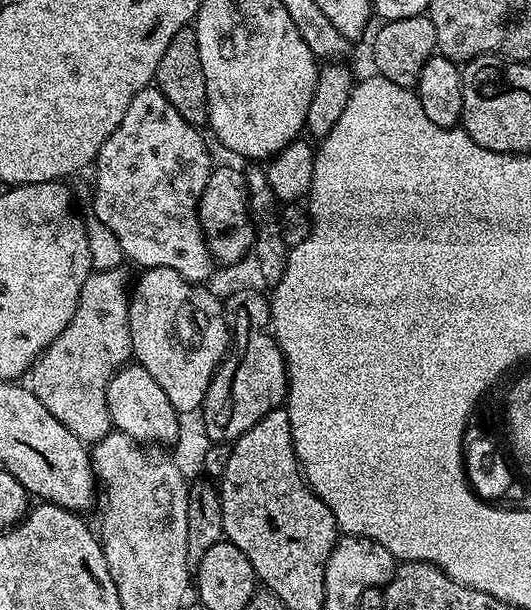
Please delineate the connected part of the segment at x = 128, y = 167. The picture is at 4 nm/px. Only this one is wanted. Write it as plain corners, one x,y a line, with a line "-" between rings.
157,87
139,90
139,94
131,98
131,106
127,106
123,122
115,126
111,138
103,142
97,155
97,185
93,188
92,215
103,222
103,226
107,226
115,238
119,238
119,246
126,261
134,260
141,264
142,269
170,268
184,280
205,282
215,269
215,261
209,255
209,247
201,233
197,207
207,186
211,163
209,148
197,132
200,132
198,125
188,124
183,114
179,114
179,110
175,110
175,106
163,98

